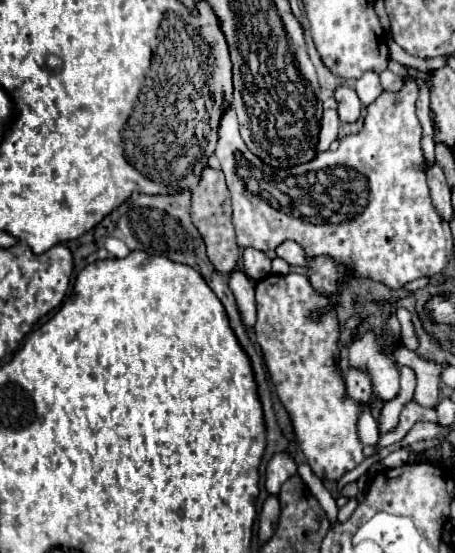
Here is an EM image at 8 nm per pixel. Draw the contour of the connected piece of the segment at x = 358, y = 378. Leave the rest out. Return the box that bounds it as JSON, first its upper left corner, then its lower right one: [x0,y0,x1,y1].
[345,369,371,401]

